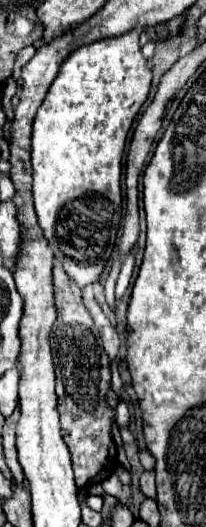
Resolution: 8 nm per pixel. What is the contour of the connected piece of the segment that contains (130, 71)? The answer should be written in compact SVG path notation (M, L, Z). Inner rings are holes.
M138 28L76 48L60 66L56 82L52 82L36 118L31 138L31 163L34 168L34 206L38 222L48 238L54 258L64 266L66 274L84 288L98 280L106 266L116 232L122 218L120 172L128 130L148 98L152 68L142 56Z

